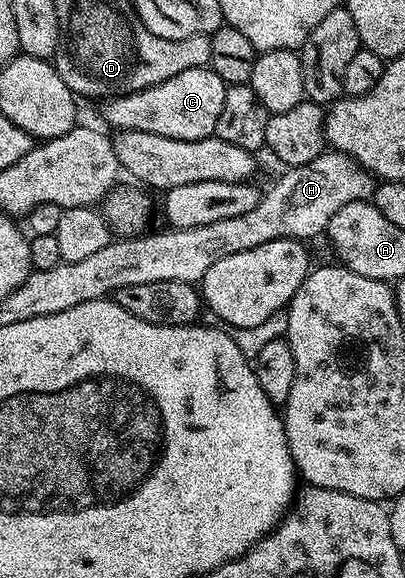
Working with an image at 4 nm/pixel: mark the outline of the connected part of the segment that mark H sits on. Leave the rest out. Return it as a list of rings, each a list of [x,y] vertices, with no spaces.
[[[324,152],[315,160],[309,160],[304,166],[292,166],[282,171],[284,174],[272,184],[268,190],[262,191],[257,208],[244,212],[242,216],[229,216],[229,220],[213,220],[213,224],[201,224],[197,228],[162,228],[156,234],[144,233],[133,238],[120,237],[105,248],[100,248],[93,256],[76,262],[60,262],[57,268],[45,268],[45,290],[55,294],[51,304],[41,308],[41,316],[49,316],[53,312],[65,312],[65,308],[73,308],[77,304],[85,304],[89,300],[106,298],[114,295],[116,290],[129,288],[129,284],[157,284],[161,280],[177,280],[192,284],[202,283],[205,272],[217,264],[217,260],[225,260],[225,256],[233,256],[237,252],[249,252],[249,248],[257,248],[257,244],[269,244],[269,240],[282,238],[298,238],[308,240],[322,235],[334,213],[350,201],[370,199],[375,193],[376,179],[368,174],[362,166],[358,166],[347,154]]]

